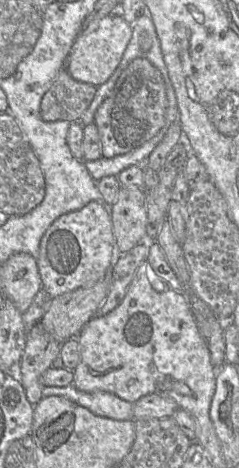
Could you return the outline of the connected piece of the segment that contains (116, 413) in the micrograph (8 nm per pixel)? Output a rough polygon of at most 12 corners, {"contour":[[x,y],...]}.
{"contour":[[73,384],[43,386],[43,397],[61,396],[92,413],[131,420],[133,404],[105,391]]}

